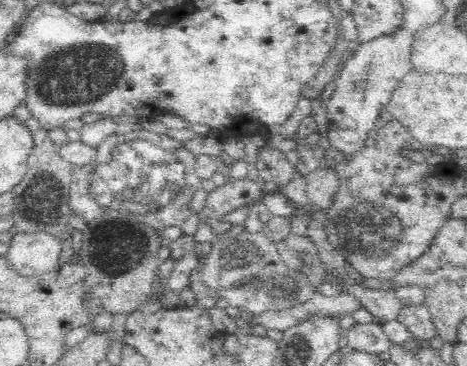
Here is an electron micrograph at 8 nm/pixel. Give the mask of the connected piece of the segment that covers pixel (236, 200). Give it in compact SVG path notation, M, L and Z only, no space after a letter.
M232 178L209 192L203 210L194 214L216 232L221 227L220 219L226 214L260 199L263 194L259 183L259 180Z

